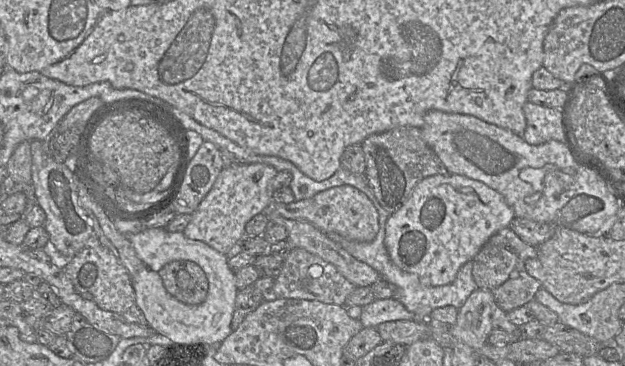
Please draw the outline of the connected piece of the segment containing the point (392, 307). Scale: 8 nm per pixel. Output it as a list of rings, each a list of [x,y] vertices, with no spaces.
[[[375,299],[372,303],[362,307],[359,318],[364,327],[377,327],[390,321],[419,320],[419,318],[397,299]]]

